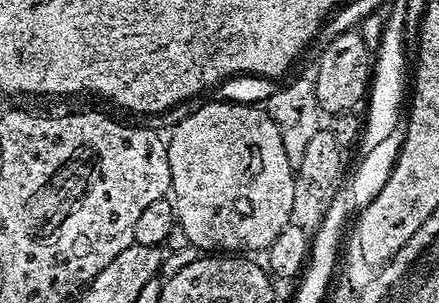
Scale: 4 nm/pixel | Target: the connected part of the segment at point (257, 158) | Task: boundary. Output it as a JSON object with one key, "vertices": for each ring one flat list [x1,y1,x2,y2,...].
{"vertices":[[206,103,203,107,195,109,191,115,186,115,174,127,170,139,166,143,166,156,168,157,168,169,170,170,170,189,174,204,174,218,176,227,185,236,187,244,191,248,199,247,202,253,254,253,250,251,265,252,270,242,291,226,290,214,294,211,294,199,296,200,296,175,292,165,283,151,283,142,280,141,279,129,272,121,272,117,261,106,249,107,246,103]]}

